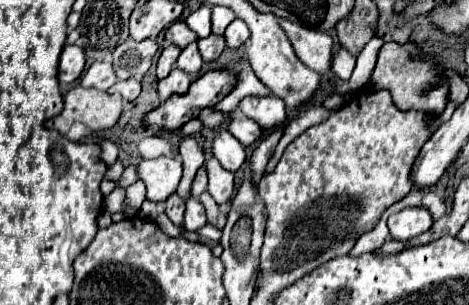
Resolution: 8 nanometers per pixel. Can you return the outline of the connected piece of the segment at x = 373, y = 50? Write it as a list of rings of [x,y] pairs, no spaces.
[[[374,35],[374,37],[366,43],[366,47],[362,49],[362,53],[360,53],[358,59],[356,59],[356,67],[354,67],[352,79],[350,79],[348,83],[346,83],[346,81],[336,83],[336,91],[338,91],[338,93],[356,91],[356,89],[360,89],[362,85],[368,83],[368,79],[370,79],[370,75],[372,75],[372,69],[374,69],[374,65],[376,65],[376,53],[378,53],[378,49],[380,49],[382,45],[384,45],[384,39],[378,37],[378,35]]]

